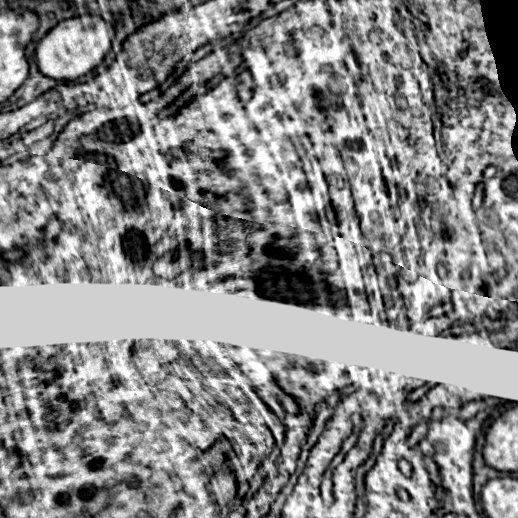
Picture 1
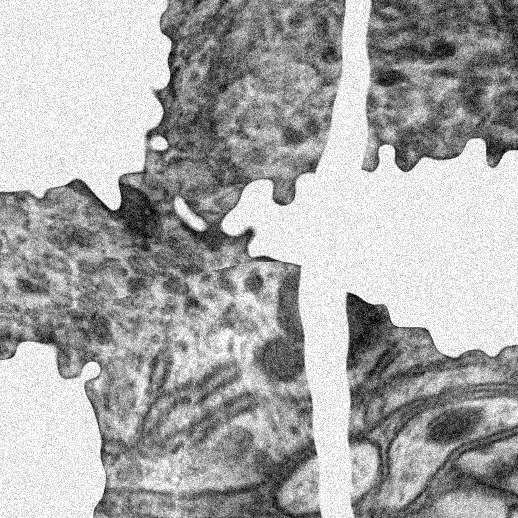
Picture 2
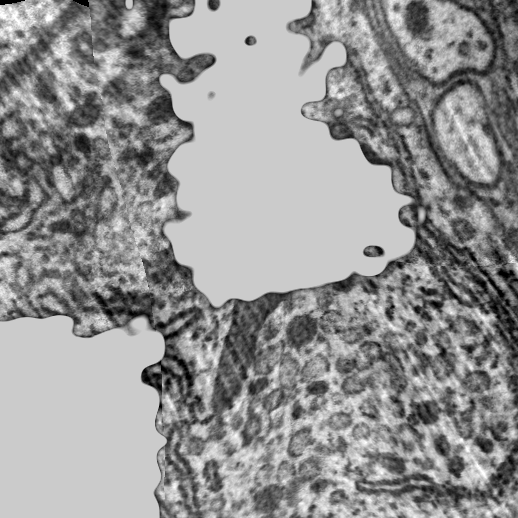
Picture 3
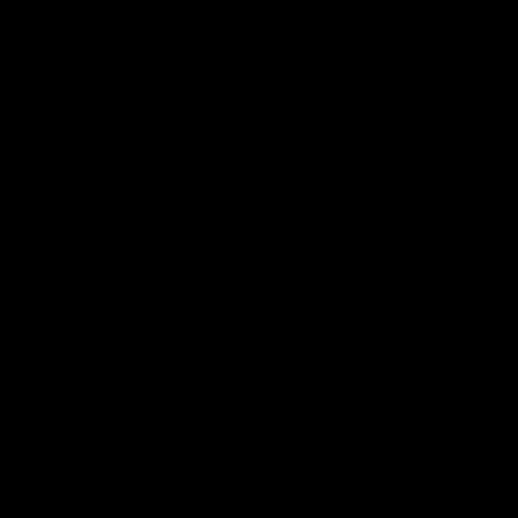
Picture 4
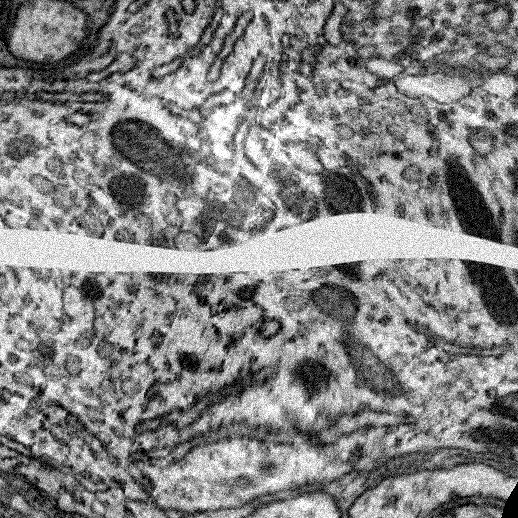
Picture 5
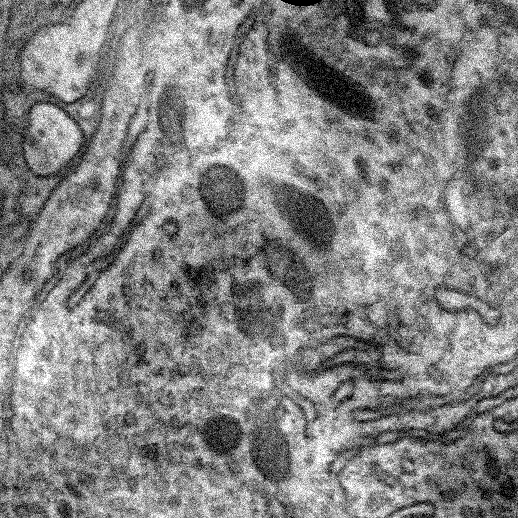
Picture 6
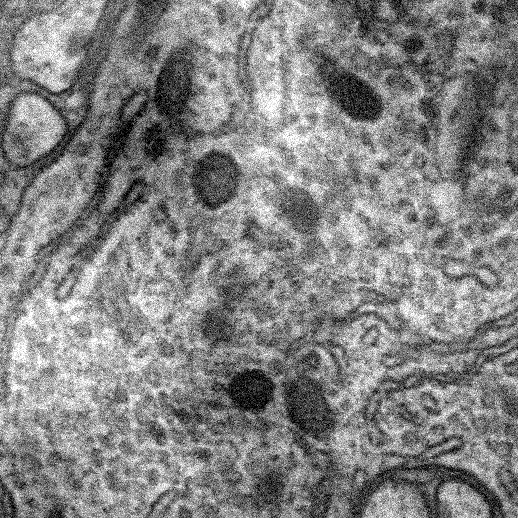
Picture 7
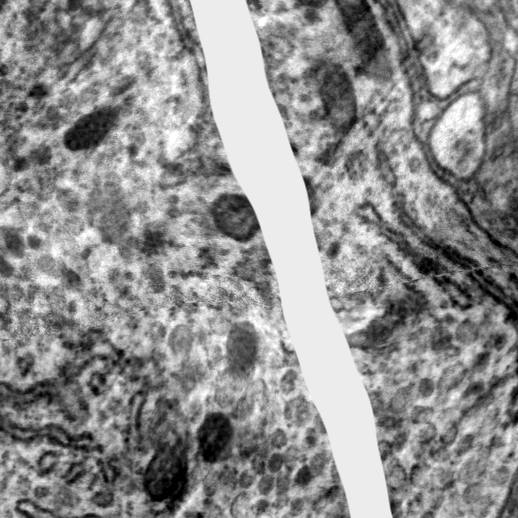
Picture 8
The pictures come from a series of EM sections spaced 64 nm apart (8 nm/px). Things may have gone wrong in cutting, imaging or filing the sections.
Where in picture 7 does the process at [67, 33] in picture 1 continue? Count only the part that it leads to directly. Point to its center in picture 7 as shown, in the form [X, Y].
[35, 127]

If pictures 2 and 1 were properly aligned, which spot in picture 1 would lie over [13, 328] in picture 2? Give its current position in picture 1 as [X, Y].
[391, 86]

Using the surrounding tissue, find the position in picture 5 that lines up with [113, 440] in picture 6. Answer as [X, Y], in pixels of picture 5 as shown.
[60, 365]

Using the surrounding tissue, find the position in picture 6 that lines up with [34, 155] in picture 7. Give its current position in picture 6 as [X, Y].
[54, 163]

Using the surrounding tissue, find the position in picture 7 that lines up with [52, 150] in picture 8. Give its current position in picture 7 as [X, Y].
[393, 119]

